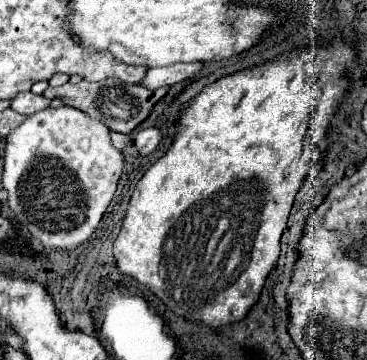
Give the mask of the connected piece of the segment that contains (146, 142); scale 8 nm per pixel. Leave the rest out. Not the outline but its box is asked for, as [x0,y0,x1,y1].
[134,127,162,155]

